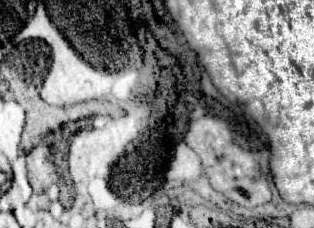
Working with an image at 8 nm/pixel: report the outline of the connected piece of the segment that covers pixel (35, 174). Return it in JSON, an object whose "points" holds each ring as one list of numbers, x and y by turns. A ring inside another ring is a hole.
{"points":[[39,144,27,154,27,170,29,170,29,182,35,192,47,190,47,186,57,180,55,164,51,160,47,144]]}

